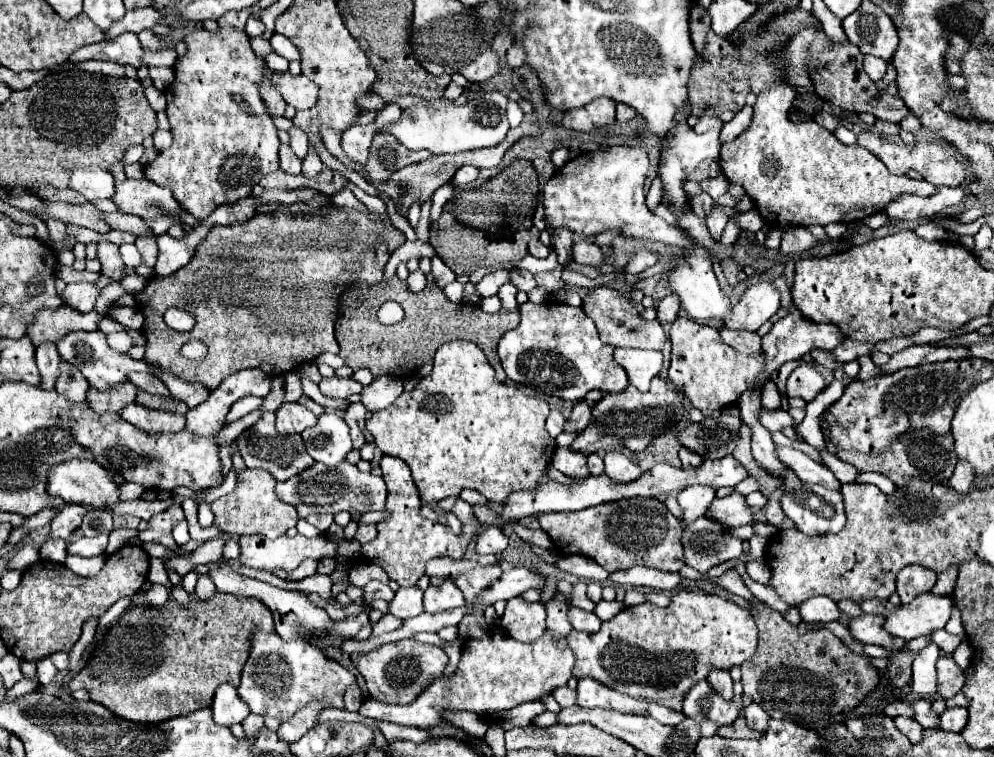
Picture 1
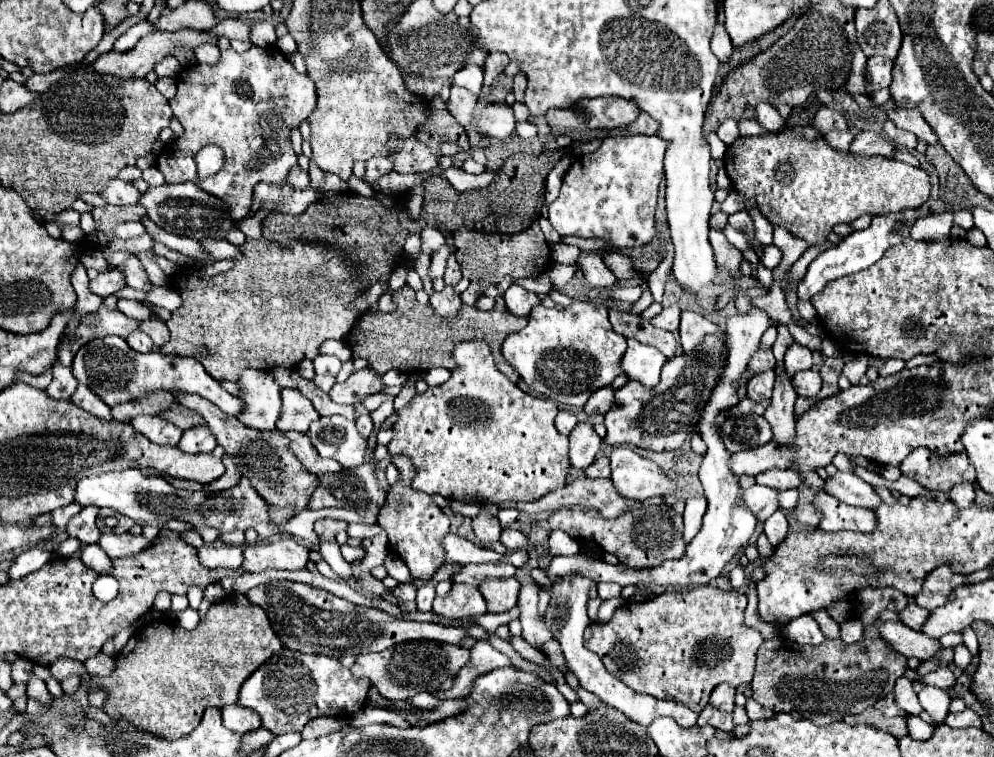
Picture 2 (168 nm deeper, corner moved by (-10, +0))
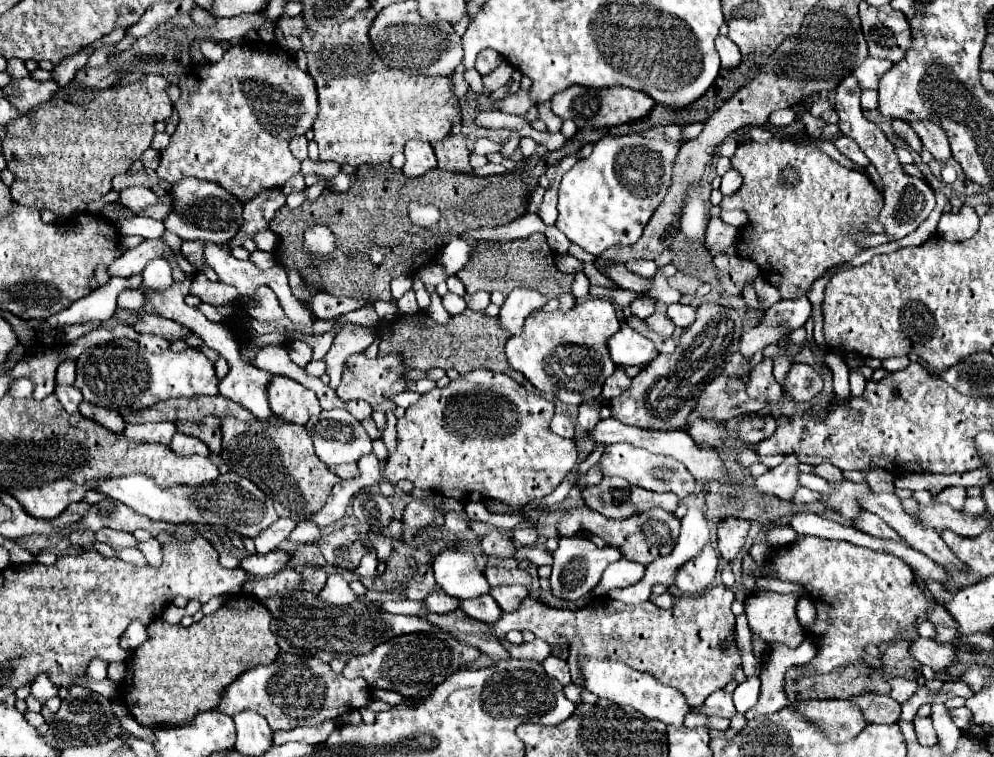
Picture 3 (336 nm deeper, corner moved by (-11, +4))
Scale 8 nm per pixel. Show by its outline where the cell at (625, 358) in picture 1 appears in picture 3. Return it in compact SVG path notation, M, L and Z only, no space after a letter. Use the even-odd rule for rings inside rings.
M625 324L607 340L607 348L617 366L643 366L657 356L655 344Z

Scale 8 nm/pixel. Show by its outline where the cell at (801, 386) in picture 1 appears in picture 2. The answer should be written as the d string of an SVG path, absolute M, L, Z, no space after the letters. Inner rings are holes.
M814 368L802 370L802 372L796 372L796 376L792 378L792 386L798 396L814 398L822 388L822 378L820 378L818 370L814 370Z

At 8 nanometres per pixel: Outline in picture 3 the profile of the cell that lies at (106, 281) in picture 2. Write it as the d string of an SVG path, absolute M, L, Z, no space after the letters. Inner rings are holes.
M143 240L139 246L125 250L111 266L109 266L109 274L111 276L123 276L129 278L133 274L143 272L143 268L155 260L155 258L165 258L165 256L175 256L175 252L161 240Z

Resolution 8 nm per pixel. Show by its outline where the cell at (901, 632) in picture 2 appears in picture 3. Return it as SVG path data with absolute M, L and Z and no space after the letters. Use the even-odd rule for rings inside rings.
M917 638L911 644L911 654L925 666L929 666L935 672L947 670L955 664L955 646L951 644L939 644L929 638Z

